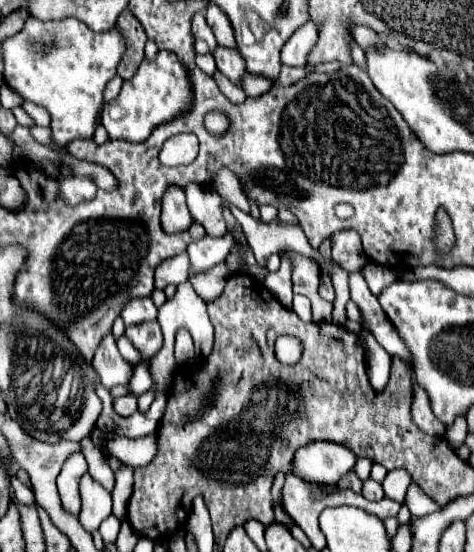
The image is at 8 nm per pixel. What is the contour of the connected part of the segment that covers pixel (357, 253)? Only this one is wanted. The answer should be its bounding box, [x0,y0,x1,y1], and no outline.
[331,231,365,273]

